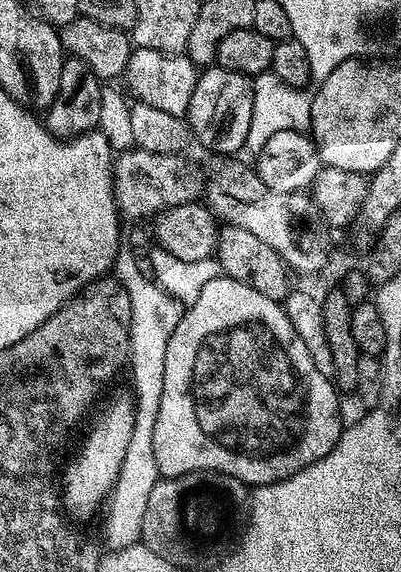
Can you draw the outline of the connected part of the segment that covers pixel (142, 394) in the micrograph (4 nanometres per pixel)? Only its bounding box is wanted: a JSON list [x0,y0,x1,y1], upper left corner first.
[113,247,185,439]

